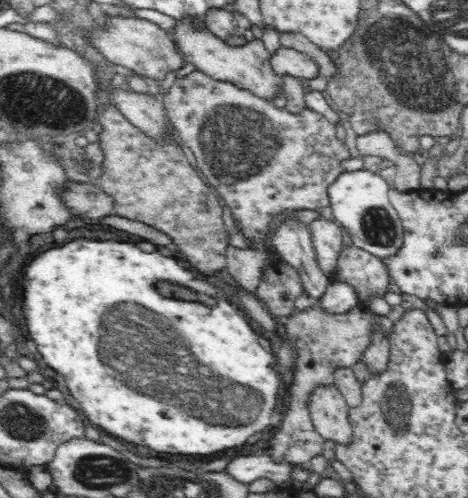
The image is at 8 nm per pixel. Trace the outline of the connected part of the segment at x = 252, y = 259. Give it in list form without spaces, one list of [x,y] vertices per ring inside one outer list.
[[[229,246],[225,251],[225,257],[228,258],[226,268],[230,276],[241,288],[253,293],[256,287],[261,285],[262,266],[266,264],[268,257],[260,251],[234,246]]]

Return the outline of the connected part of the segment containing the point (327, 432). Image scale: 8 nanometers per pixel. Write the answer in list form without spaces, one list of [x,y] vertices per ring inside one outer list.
[[[337,384],[319,387],[312,393],[308,408],[313,428],[336,444],[348,445],[353,430],[349,421],[349,406]]]

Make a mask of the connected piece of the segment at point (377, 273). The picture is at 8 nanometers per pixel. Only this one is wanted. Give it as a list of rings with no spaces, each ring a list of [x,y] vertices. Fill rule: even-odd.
[[[342,246],[338,260],[340,280],[344,280],[346,285],[352,285],[357,296],[360,294],[364,298],[374,292],[386,294],[391,276],[386,272],[386,266],[382,266],[380,258],[358,247]]]

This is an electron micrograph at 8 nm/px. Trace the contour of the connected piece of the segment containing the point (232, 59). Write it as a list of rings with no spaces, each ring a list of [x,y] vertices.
[[[184,16],[175,19],[172,36],[179,53],[186,63],[191,63],[194,70],[206,73],[219,81],[232,83],[241,89],[249,90],[256,96],[272,96],[280,86],[280,75],[273,71],[268,50],[262,40],[243,41],[240,44],[227,43],[212,34],[207,24],[200,25],[196,16]]]

